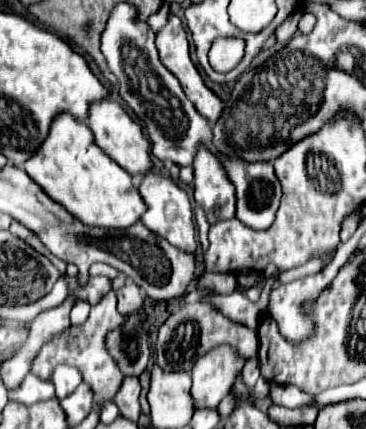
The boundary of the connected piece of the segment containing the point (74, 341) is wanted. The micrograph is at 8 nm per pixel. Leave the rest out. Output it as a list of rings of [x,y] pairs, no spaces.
[[[109,291],[97,305],[91,307],[91,313],[83,325],[69,325],[67,329],[55,333],[49,341],[43,343],[43,347],[39,349],[39,353],[35,355],[35,359],[31,363],[31,371],[39,379],[49,381],[51,373],[57,365],[75,365],[83,373],[83,381],[87,381],[93,387],[95,401],[115,397],[117,389],[121,387],[123,373],[117,369],[117,363],[111,359],[111,355],[105,349],[105,335],[109,329],[117,327],[121,321],[125,321],[125,317],[121,317],[121,313],[117,313],[113,291]]]

